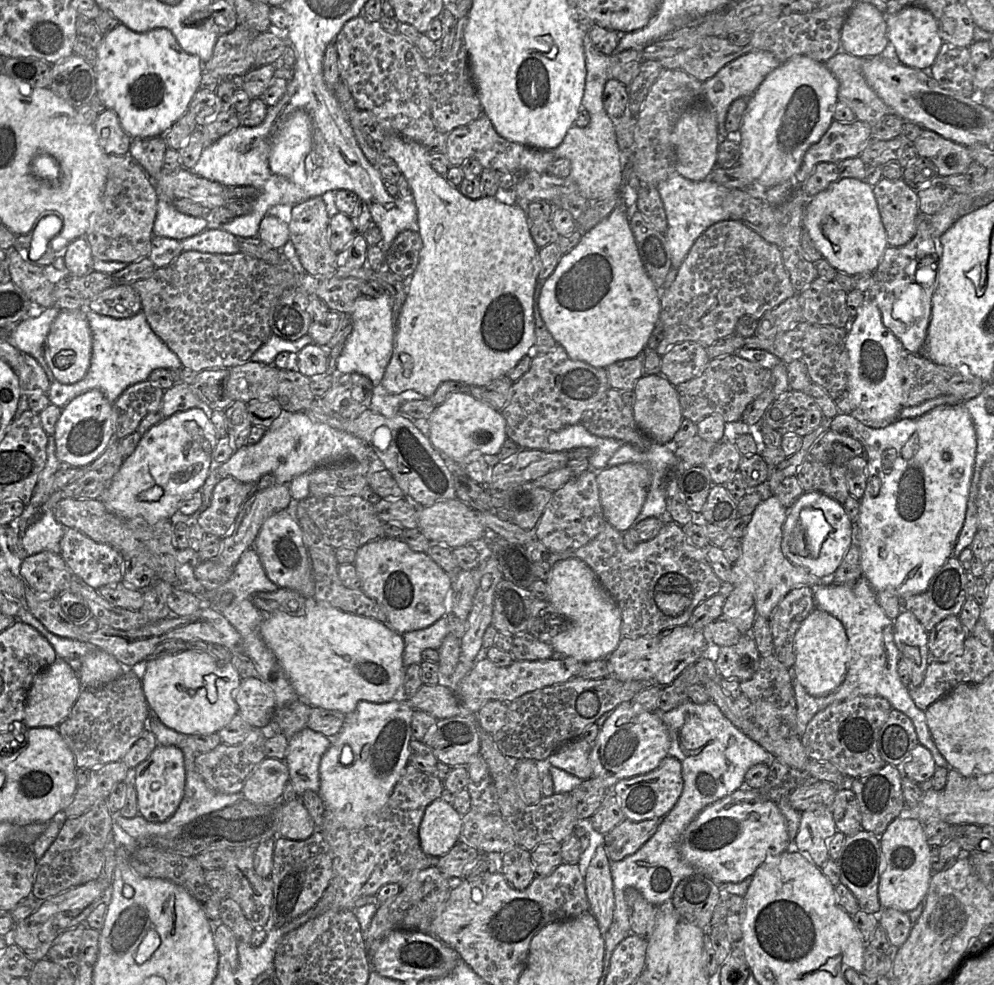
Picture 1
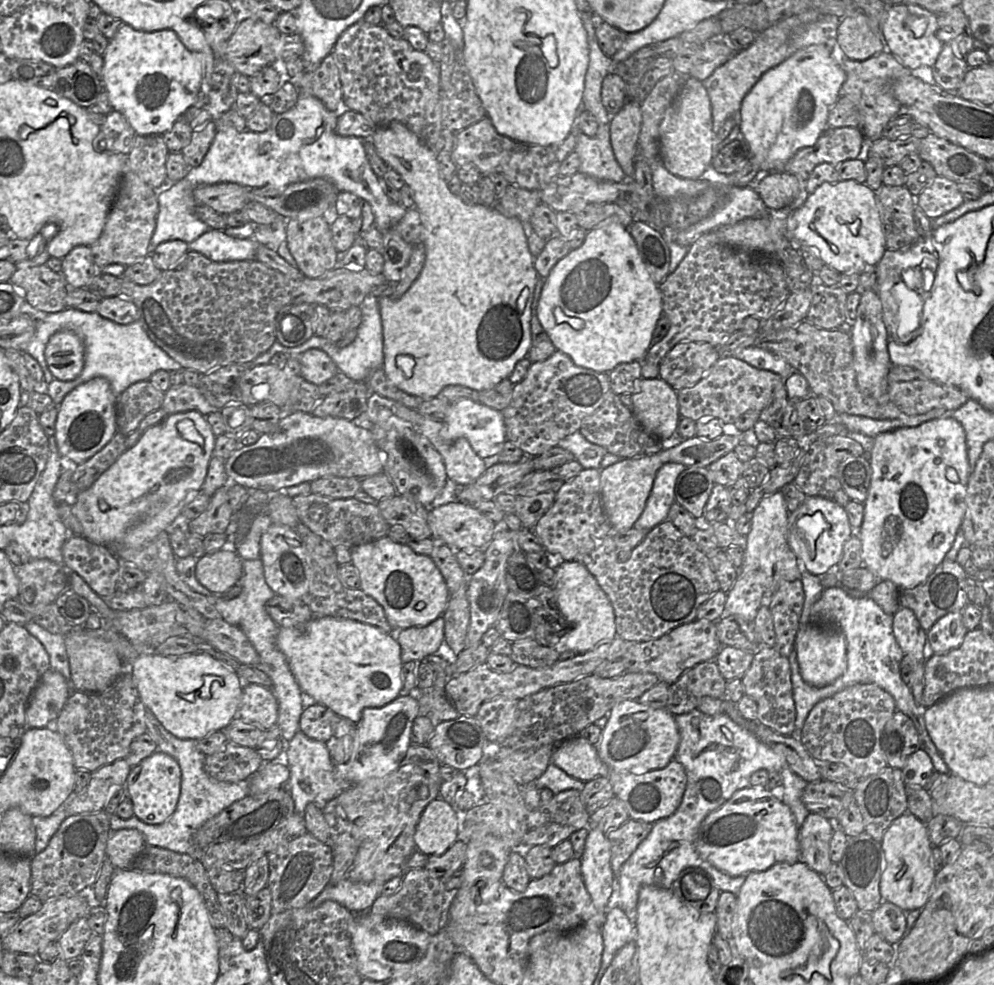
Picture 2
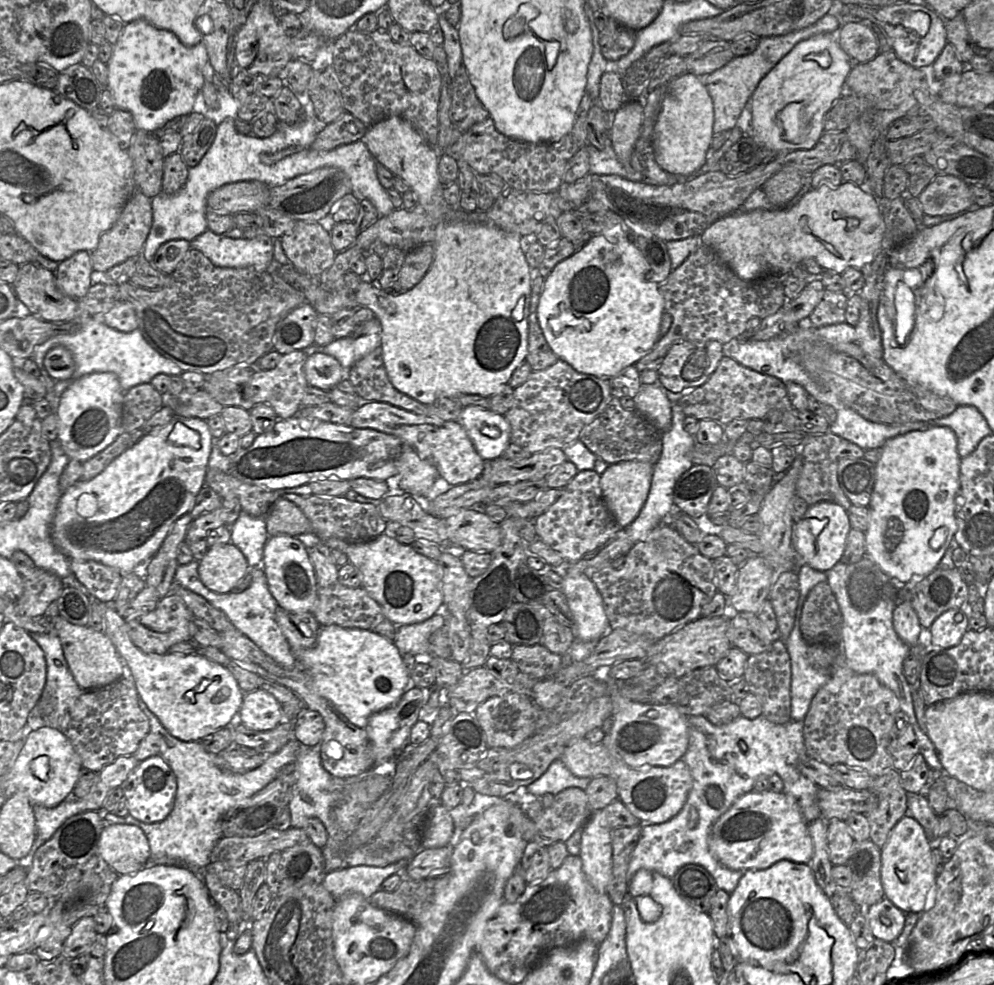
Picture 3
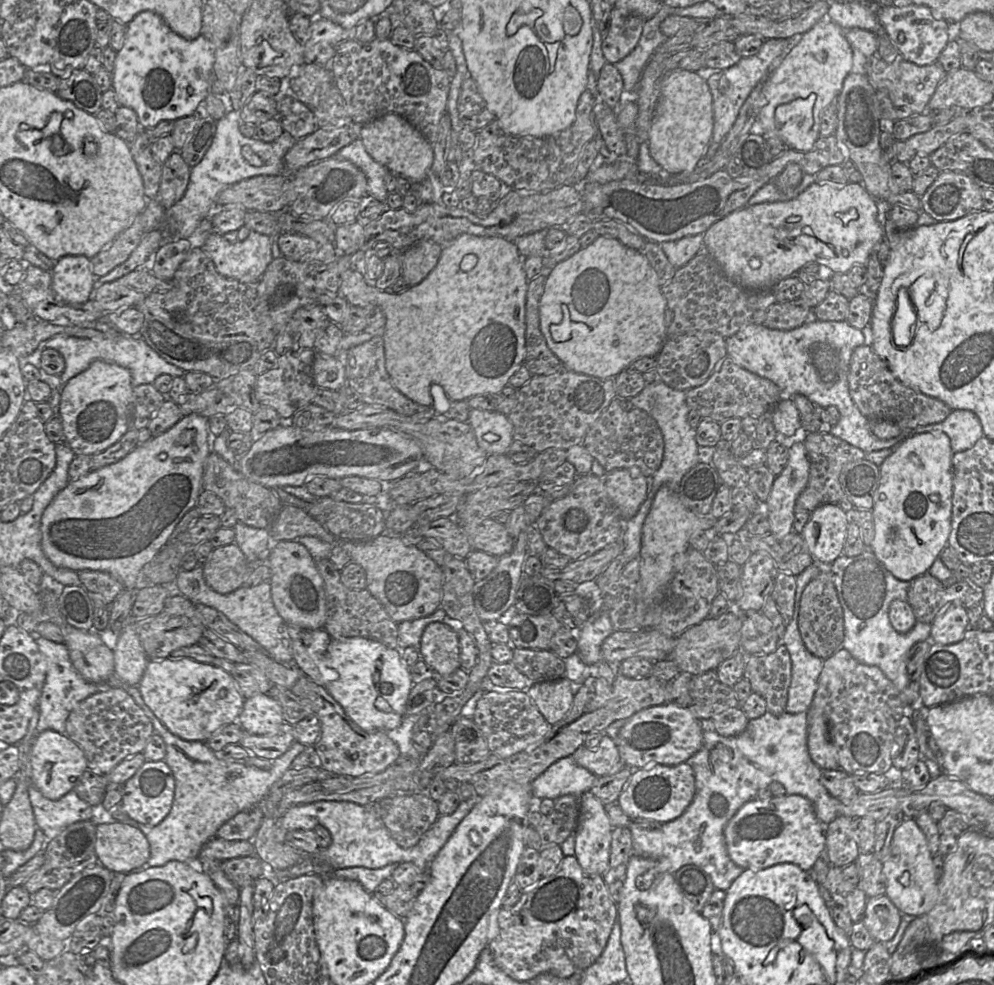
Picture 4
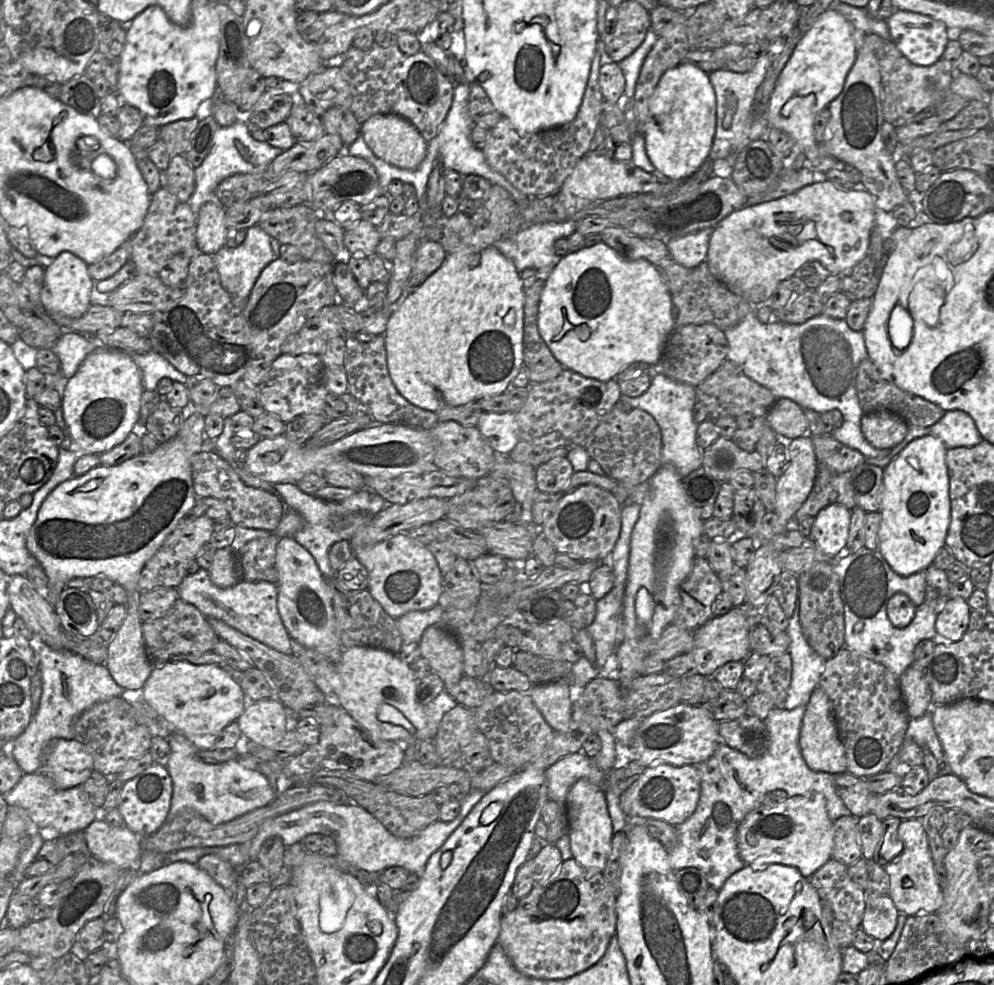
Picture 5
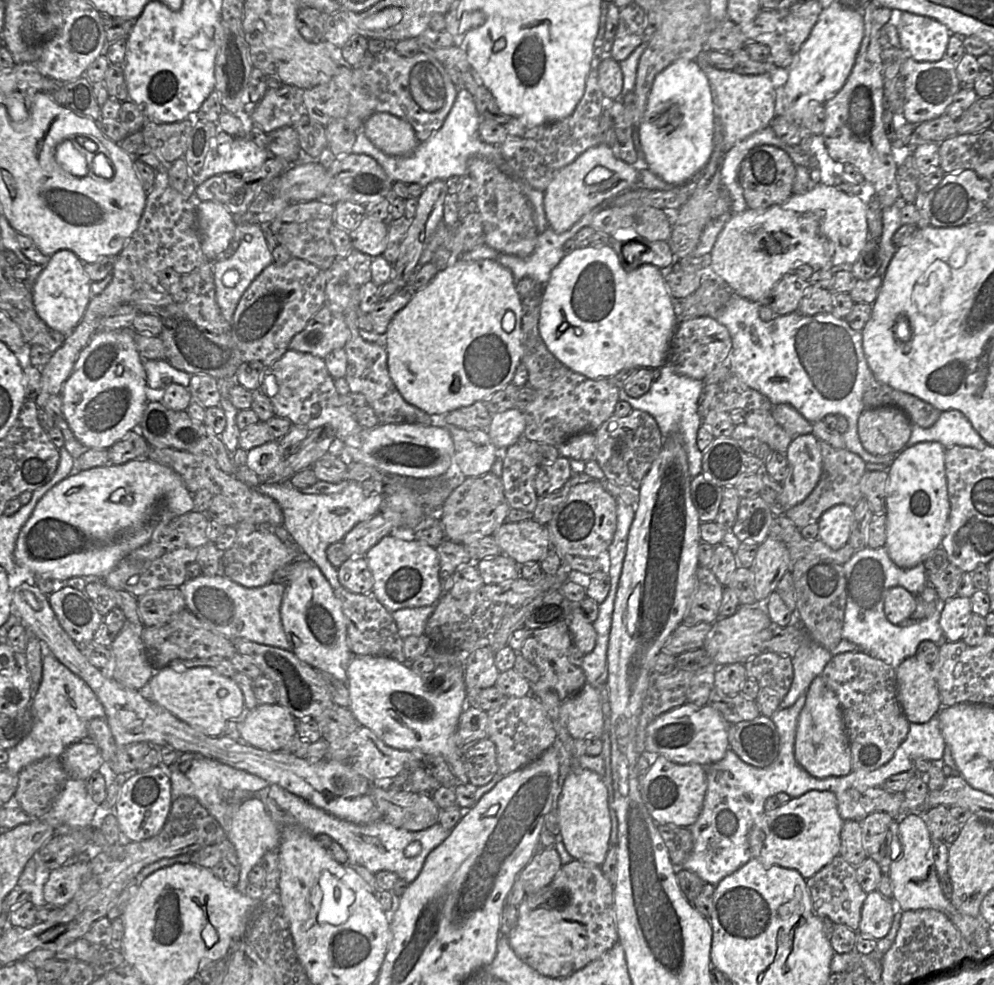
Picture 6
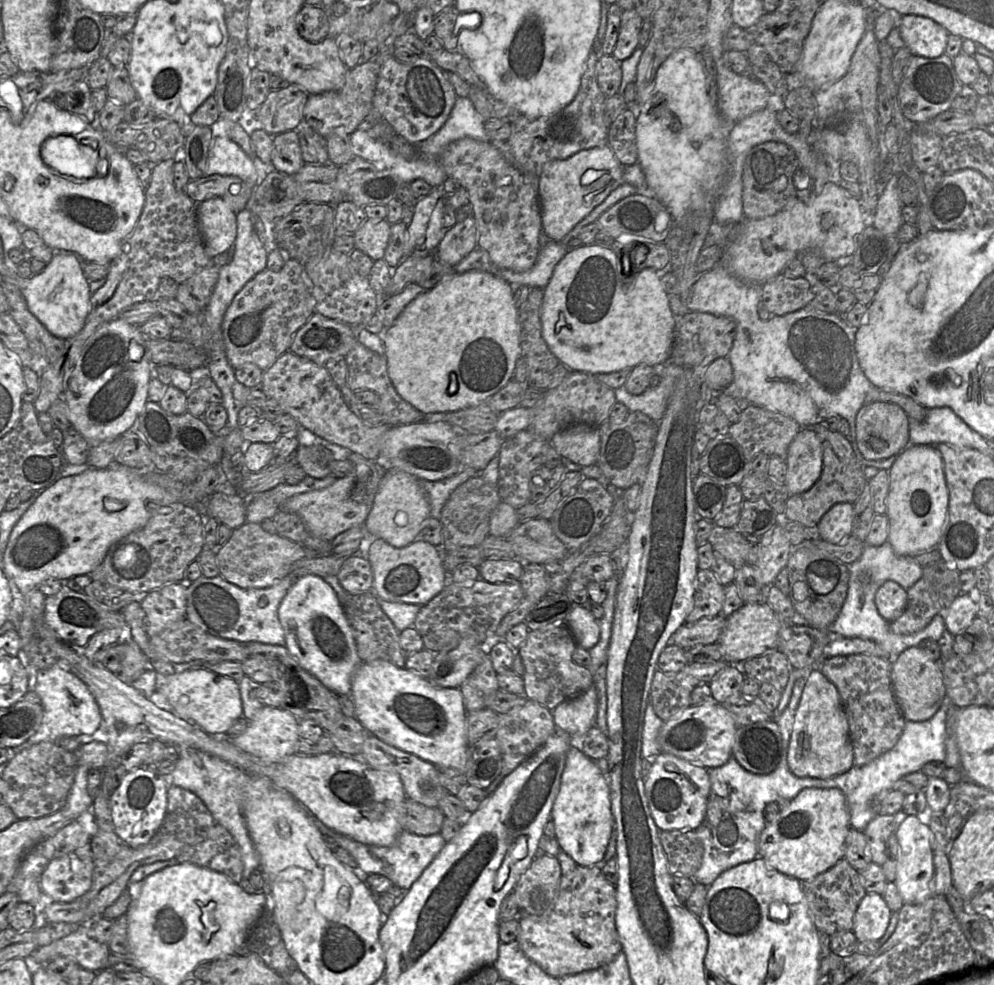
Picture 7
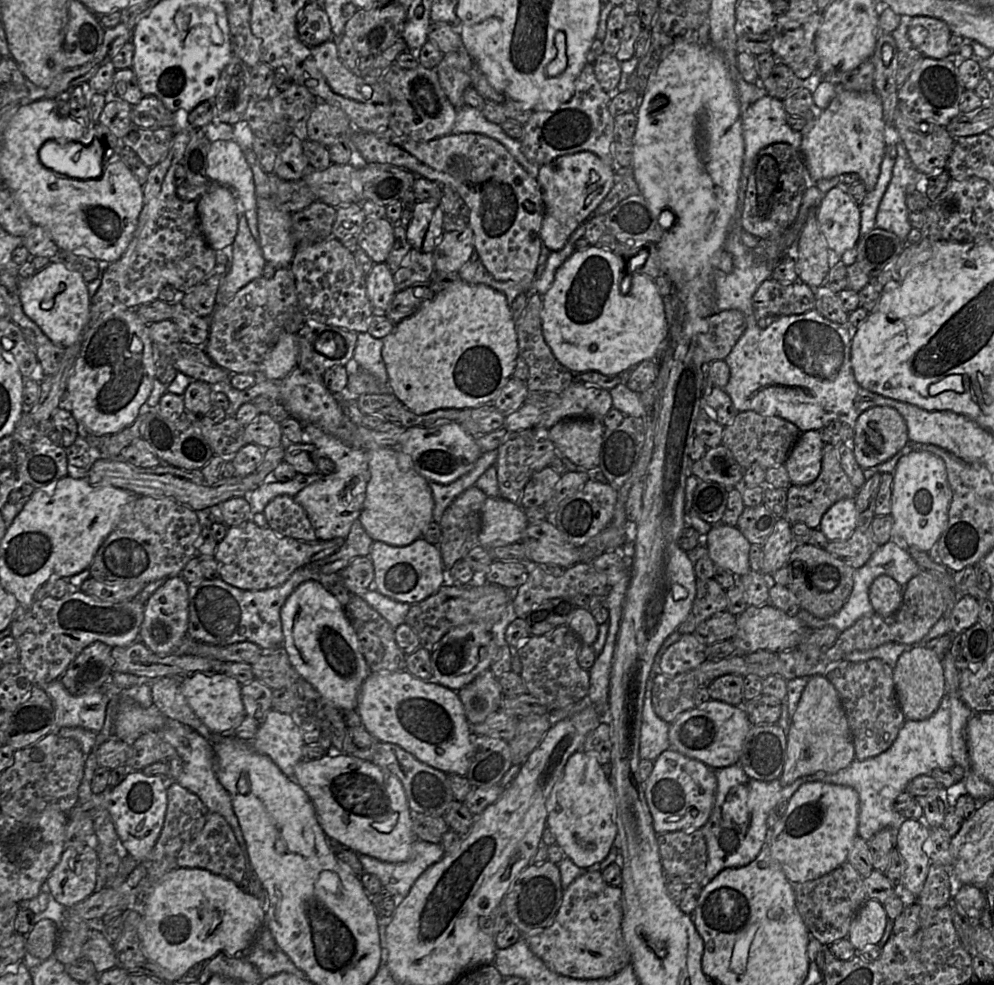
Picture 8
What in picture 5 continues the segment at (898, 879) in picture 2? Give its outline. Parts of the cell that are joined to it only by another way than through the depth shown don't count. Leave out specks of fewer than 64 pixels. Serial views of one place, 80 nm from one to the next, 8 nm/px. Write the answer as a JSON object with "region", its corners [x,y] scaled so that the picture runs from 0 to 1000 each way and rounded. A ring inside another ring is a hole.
{"region":[[[929,831],[907,832],[903,840],[903,850],[908,857],[906,872],[889,880],[895,891],[894,910],[905,927],[912,930],[942,927],[949,918],[949,904],[943,894],[940,875]]]}

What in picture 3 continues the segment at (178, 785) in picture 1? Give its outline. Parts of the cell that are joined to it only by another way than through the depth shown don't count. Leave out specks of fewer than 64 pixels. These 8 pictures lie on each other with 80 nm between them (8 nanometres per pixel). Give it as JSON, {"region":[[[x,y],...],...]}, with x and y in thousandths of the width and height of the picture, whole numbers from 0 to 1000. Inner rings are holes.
{"region":[[[160,765],[140,774],[124,794],[123,801],[130,827],[145,836],[156,836],[164,834],[173,823],[178,792],[172,779]]]}

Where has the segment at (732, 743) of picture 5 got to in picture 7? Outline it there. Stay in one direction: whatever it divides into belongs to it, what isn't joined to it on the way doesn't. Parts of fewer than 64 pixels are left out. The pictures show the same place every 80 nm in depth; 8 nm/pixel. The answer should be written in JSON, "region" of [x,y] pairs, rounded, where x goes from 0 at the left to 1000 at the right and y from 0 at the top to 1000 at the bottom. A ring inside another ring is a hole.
{"region":[[[780,731],[742,737],[737,768],[752,783],[775,786],[782,780],[786,763],[786,744]]]}

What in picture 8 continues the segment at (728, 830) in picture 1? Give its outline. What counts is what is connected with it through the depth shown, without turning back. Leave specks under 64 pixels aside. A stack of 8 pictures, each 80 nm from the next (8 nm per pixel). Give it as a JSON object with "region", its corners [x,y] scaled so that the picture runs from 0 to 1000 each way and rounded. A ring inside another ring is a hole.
{"region":[[[824,793],[804,799],[788,829],[772,845],[777,868],[797,897],[825,891],[852,874],[857,856],[864,849],[864,822],[864,806],[857,799]]]}

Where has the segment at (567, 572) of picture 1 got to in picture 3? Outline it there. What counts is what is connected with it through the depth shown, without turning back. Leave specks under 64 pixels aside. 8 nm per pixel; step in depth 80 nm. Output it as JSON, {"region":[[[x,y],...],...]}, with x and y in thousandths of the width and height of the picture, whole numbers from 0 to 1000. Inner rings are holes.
{"region":[[[567,585],[564,600],[568,603],[576,624],[577,647],[587,651],[603,650],[613,640],[614,634],[607,608],[594,586]]]}

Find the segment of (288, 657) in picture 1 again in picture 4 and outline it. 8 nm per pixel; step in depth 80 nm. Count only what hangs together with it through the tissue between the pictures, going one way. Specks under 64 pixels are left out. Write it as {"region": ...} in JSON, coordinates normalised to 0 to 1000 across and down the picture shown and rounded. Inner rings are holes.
{"region":[[[364,647],[334,649],[329,657],[326,675],[338,680],[341,687],[327,692],[326,697],[347,725],[366,742],[388,744],[404,734],[415,693],[402,661]]]}

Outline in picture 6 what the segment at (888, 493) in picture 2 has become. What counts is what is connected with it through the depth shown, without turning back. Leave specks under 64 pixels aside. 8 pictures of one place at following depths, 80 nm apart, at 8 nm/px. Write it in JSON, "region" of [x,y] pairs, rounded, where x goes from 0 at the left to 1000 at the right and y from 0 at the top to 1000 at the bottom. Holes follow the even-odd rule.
{"region":[[[942,448],[925,449],[908,456],[893,474],[890,555],[896,569],[905,577],[918,577],[928,572],[936,561],[947,554],[956,520],[951,481],[951,457],[952,455]]]}

